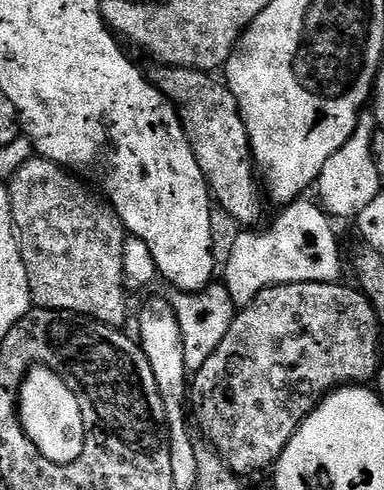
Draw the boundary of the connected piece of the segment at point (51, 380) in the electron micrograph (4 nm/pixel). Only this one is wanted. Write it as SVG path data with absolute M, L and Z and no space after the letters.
M32 366L25 375L17 412L24 431L48 460L70 464L78 459L85 444L85 426L79 401L62 379L46 367Z

